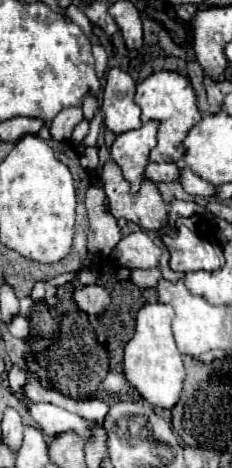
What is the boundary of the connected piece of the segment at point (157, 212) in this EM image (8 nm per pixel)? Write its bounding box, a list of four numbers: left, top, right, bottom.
[101,160,168,231]

